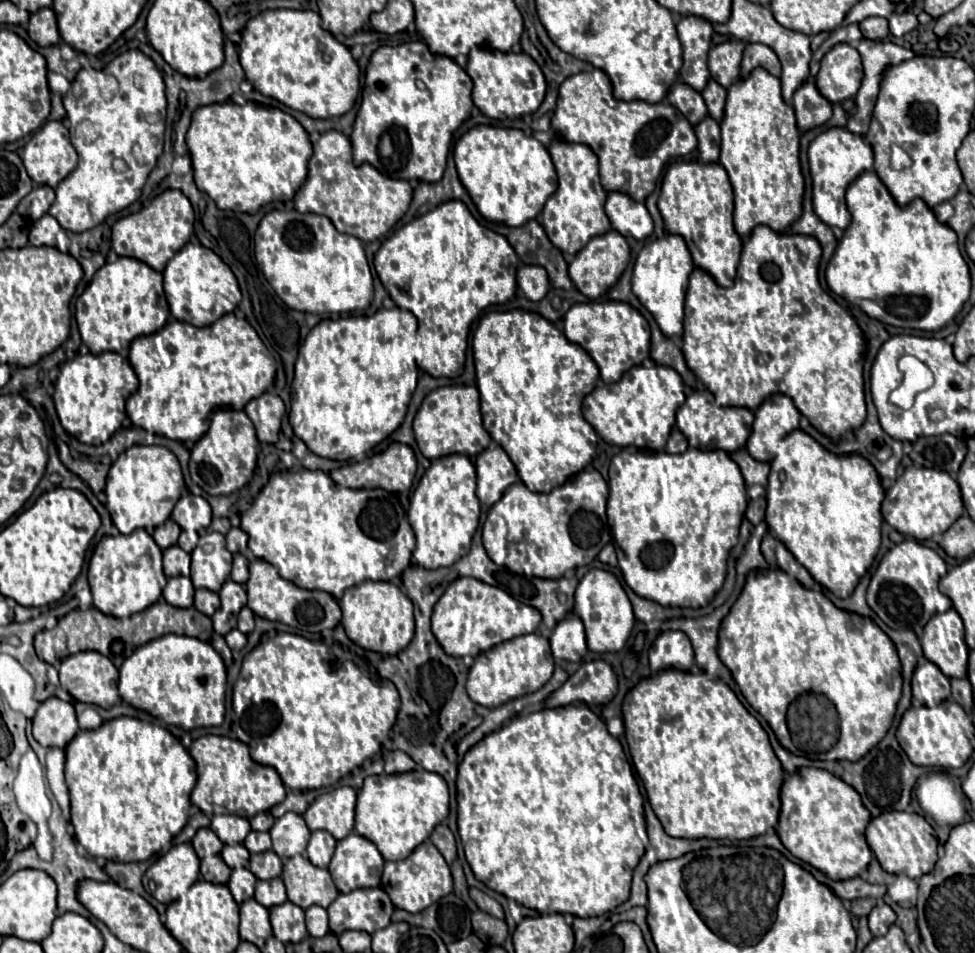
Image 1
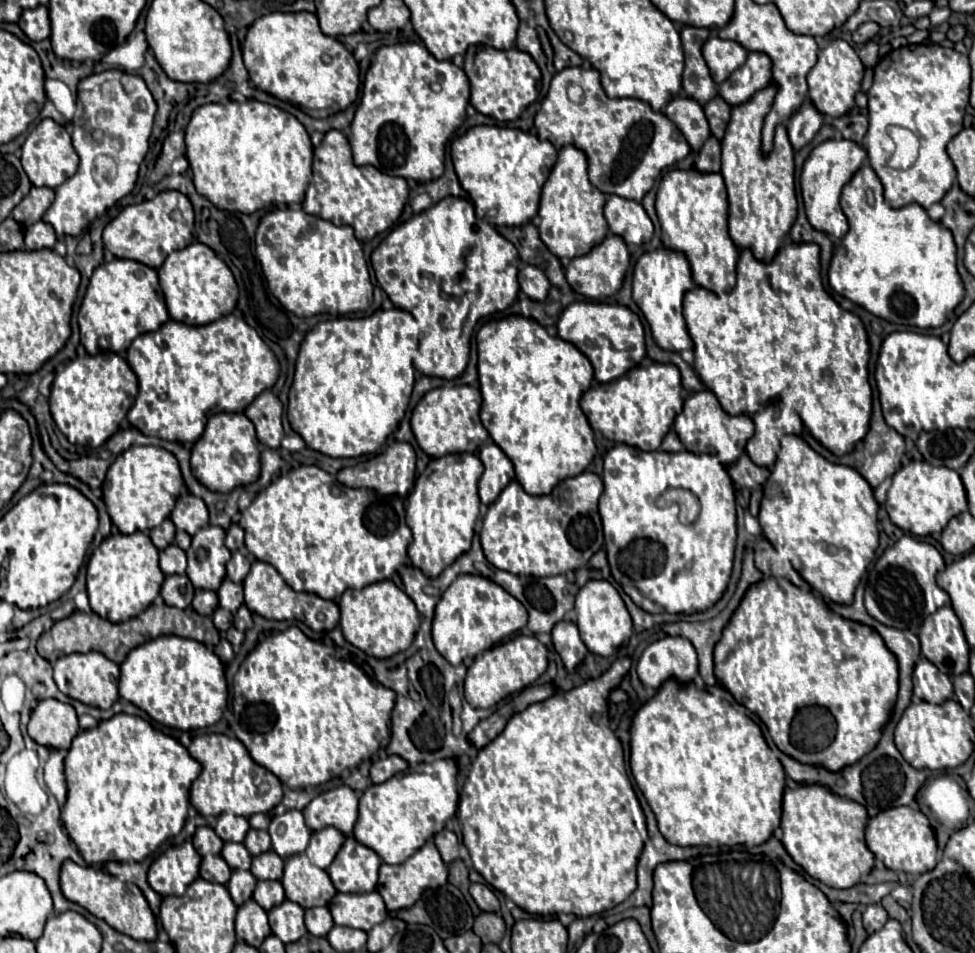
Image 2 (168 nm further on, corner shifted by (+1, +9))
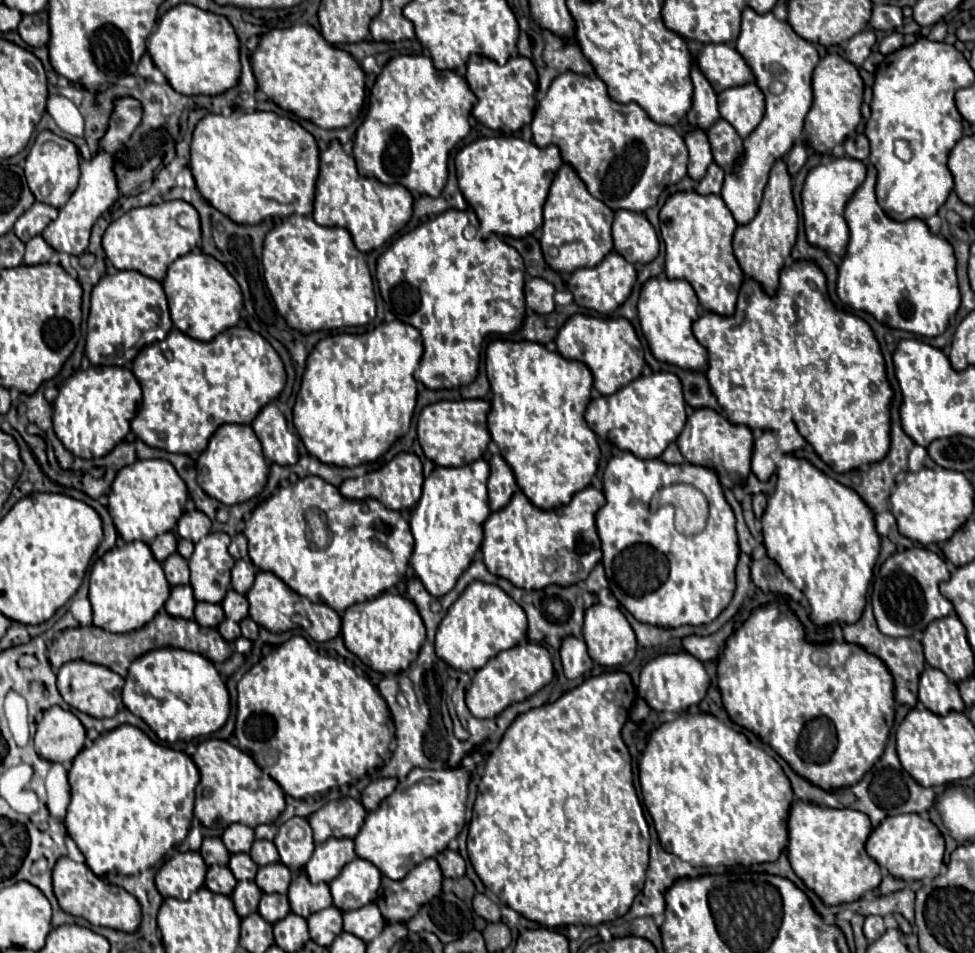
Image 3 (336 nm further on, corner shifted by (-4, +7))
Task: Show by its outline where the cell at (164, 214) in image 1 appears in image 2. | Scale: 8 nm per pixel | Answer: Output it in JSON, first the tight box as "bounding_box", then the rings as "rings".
{"bounding_box":[103,192,193,268],"rings":[[[159,192],[153,200],[121,210],[103,230],[103,244],[115,258],[137,260],[149,268],[159,268],[163,260],[193,242],[193,206],[181,192]]]}

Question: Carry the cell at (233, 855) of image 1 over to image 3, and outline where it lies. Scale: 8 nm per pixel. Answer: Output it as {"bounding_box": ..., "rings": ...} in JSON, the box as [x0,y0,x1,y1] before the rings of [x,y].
{"bounding_box":[228,854,258,880],"rings":[[[236,854],[236,856],[232,856],[228,868],[236,876],[236,880],[254,880],[256,870],[258,870],[258,866],[254,864],[254,860],[248,854]]]}

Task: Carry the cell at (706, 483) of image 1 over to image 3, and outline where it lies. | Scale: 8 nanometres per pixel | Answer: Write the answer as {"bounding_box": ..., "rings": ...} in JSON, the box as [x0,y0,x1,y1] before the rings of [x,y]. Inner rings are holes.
{"bounding_box":[596,452,740,628],"rings":[[[632,452],[614,456],[604,470],[604,496],[606,504],[596,514],[596,528],[602,540],[602,564],[610,582],[610,590],[616,600],[640,622],[648,622],[662,628],[676,628],[684,624],[708,624],[712,622],[732,600],[736,588],[736,560],[740,554],[736,536],[736,518],[724,496],[724,488],[712,472],[712,468],[700,468],[696,464],[664,464],[662,460],[640,460]],[[670,484],[696,486],[710,504],[708,524],[694,536],[684,536],[674,526],[675,509],[667,506],[651,506],[652,496]]]}

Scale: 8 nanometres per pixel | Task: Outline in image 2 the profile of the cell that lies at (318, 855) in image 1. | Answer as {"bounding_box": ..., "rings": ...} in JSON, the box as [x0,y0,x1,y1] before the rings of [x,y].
{"bounding_box":[305,828,347,870],"rings":[[[323,828],[319,832],[313,832],[311,842],[309,842],[307,850],[305,850],[305,856],[317,868],[327,870],[331,866],[333,858],[337,856],[337,852],[341,850],[345,838],[347,836],[337,828]]]}

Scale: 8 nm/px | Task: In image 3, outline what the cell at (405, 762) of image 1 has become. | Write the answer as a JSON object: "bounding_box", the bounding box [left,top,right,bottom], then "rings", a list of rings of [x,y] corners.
{"bounding_box":[362,778,398,810],"rings":[[[378,778],[374,782],[370,782],[364,792],[362,792],[362,804],[366,810],[374,810],[386,796],[390,796],[394,792],[394,788],[398,786],[396,778]]]}

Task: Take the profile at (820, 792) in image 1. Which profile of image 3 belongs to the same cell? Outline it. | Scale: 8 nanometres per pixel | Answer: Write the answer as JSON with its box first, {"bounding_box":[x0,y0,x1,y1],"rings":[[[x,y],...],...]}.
{"bounding_box":[786,800,882,904],"rings":[[[796,800],[788,820],[786,854],[796,876],[800,876],[804,884],[824,900],[824,904],[854,902],[868,890],[874,890],[882,880],[880,866],[866,854],[864,848],[870,832],[872,824],[864,812],[856,812],[852,808],[824,808]]]}

